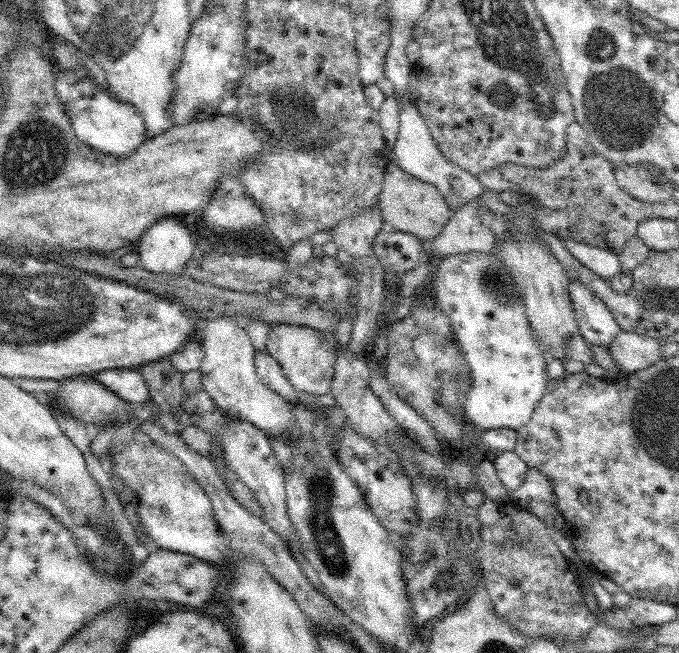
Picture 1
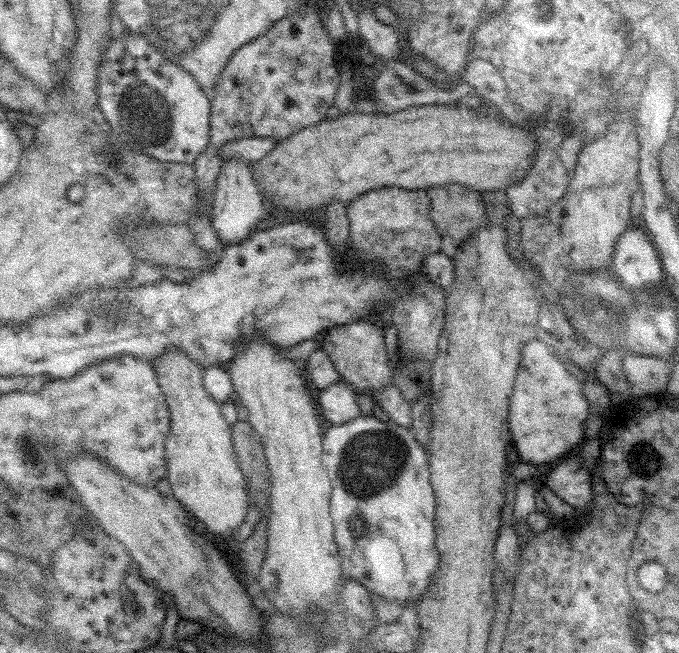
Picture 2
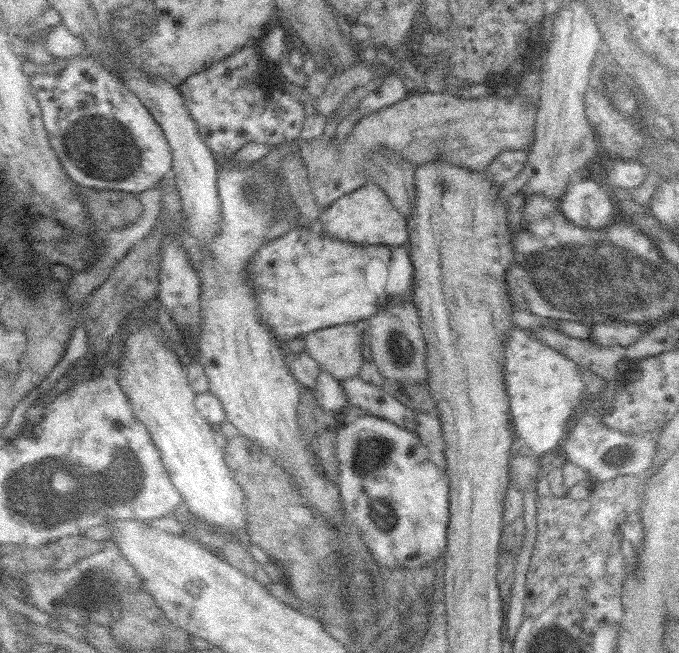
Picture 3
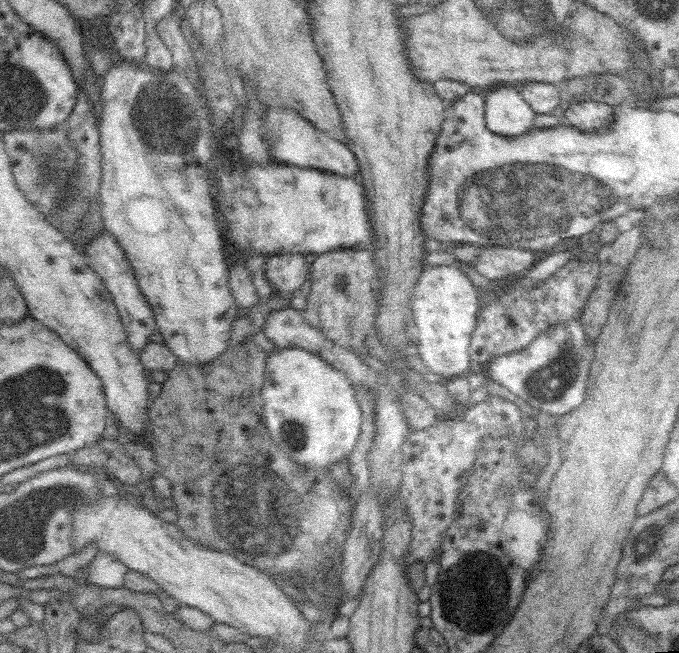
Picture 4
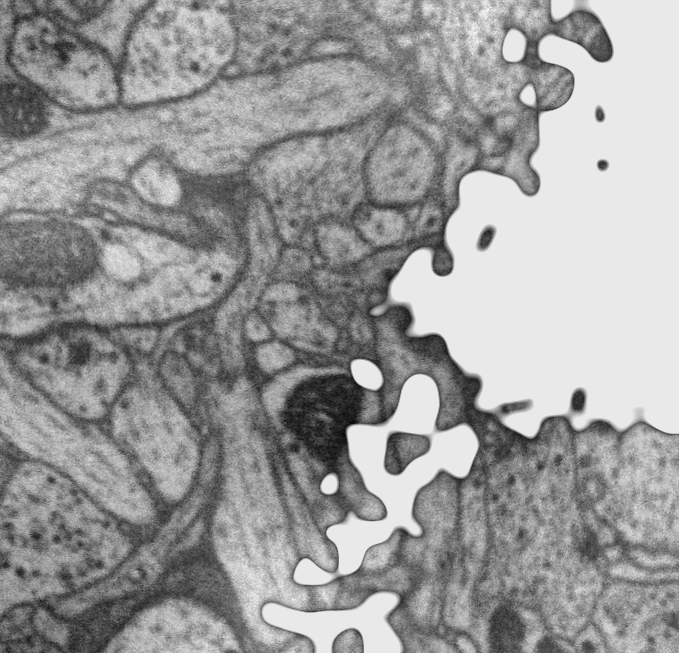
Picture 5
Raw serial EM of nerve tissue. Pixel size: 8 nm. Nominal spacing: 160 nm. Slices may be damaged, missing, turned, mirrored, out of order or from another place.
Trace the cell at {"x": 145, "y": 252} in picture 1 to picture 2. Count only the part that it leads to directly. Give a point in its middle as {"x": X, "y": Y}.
{"x": 238, "y": 206}

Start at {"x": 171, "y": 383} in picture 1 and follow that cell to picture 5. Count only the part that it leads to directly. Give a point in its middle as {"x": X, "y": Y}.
{"x": 180, "y": 379}

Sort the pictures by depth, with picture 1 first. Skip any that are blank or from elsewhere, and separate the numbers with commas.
1, 5, 2, 3, 4

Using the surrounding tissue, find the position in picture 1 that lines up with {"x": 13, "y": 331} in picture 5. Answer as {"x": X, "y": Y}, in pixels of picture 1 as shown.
{"x": 5, "y": 370}

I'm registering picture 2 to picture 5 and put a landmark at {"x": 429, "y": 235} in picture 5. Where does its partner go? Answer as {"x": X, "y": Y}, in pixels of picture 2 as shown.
{"x": 507, "y": 288}

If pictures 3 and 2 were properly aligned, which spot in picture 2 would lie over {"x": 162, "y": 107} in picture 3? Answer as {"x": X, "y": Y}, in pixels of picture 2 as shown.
{"x": 202, "y": 76}

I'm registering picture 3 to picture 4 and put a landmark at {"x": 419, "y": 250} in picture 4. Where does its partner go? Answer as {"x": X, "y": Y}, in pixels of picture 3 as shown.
{"x": 487, "y": 324}

